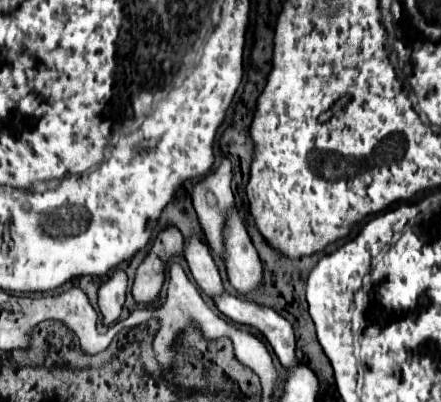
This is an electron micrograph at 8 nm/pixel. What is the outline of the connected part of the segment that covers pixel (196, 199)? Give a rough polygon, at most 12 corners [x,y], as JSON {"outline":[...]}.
{"outline":[[231,163],[193,185],[191,199],[209,247],[221,255]]}

